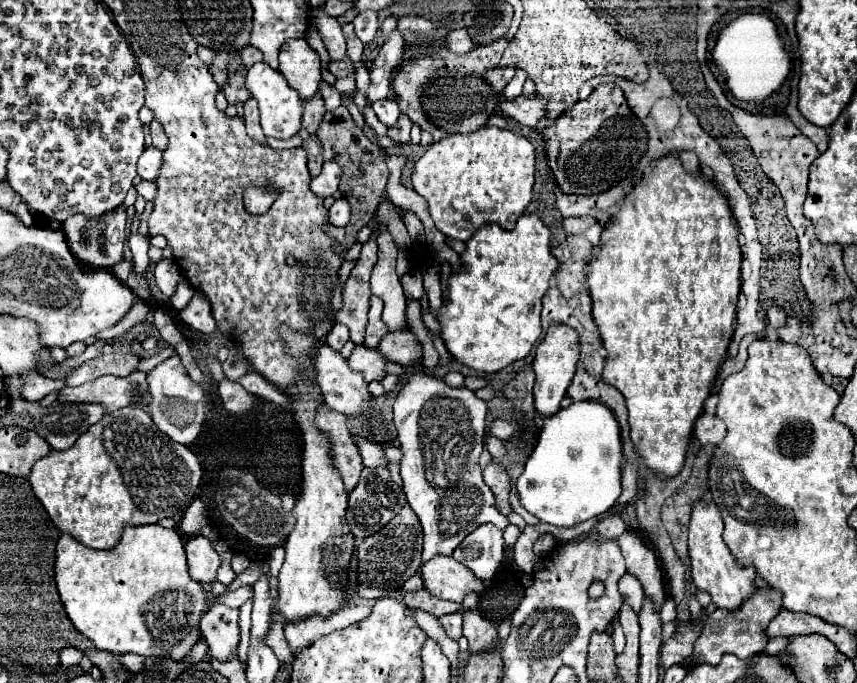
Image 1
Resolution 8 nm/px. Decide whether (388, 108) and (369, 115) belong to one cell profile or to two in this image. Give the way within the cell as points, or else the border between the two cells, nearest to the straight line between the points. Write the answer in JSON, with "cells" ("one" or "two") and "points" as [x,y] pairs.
{"cells":"two","points":[[372,108],[374,113],[376,113],[376,117],[388,127]]}

